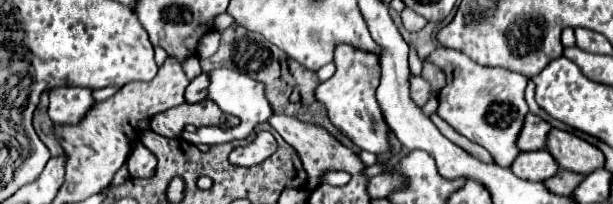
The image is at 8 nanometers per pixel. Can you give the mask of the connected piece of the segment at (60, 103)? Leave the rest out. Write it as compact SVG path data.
M52 88L50 90L50 118L54 124L78 124L94 108L96 100L92 98L90 88Z

